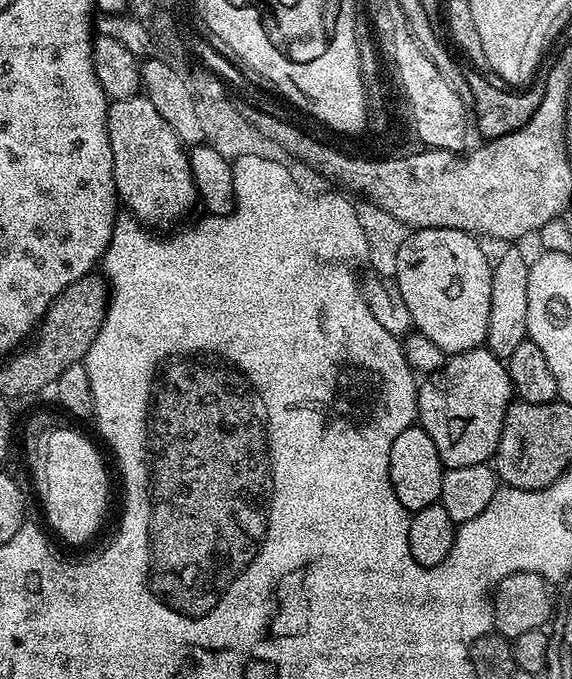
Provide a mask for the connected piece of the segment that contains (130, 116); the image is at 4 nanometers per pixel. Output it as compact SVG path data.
M137 94L108 106L108 137L114 158L114 182L119 203L145 226L172 224L198 204L192 161L186 145L170 130L170 122L154 110L154 102Z

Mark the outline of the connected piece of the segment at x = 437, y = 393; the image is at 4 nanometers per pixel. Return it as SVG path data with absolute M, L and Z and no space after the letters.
M484 346L449 355L438 371L427 373L419 381L418 424L430 434L434 446L438 446L445 469L474 466L495 457L500 431L504 429L504 411L512 395L507 367Z

